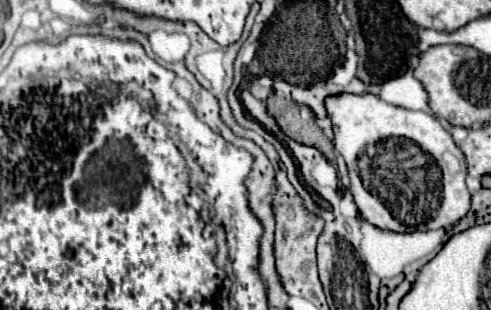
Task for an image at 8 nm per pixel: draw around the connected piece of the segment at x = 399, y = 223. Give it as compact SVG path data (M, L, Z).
M350 93L328 97L326 99L326 109L328 109L330 121L334 123L334 133L336 133L334 147L336 147L336 151L340 151L340 155L344 157L344 161L348 165L348 173L350 173L350 181L352 181L350 191L354 195L354 201L356 201L356 205L360 209L362 219L366 219L370 225L376 225L380 229L400 231L400 233L410 233L410 231L418 231L418 229L430 231L430 229L440 229L440 227L454 225L456 221L460 221L468 213L468 209L470 209L470 191L466 187L466 161L464 161L464 155L462 155L460 149L458 149L458 155L456 155L456 143L454 143L452 135L432 115L428 115L424 111L410 111L410 109L402 109L402 107L396 107L396 105L388 105L382 99L378 99L376 95L350 95Z

